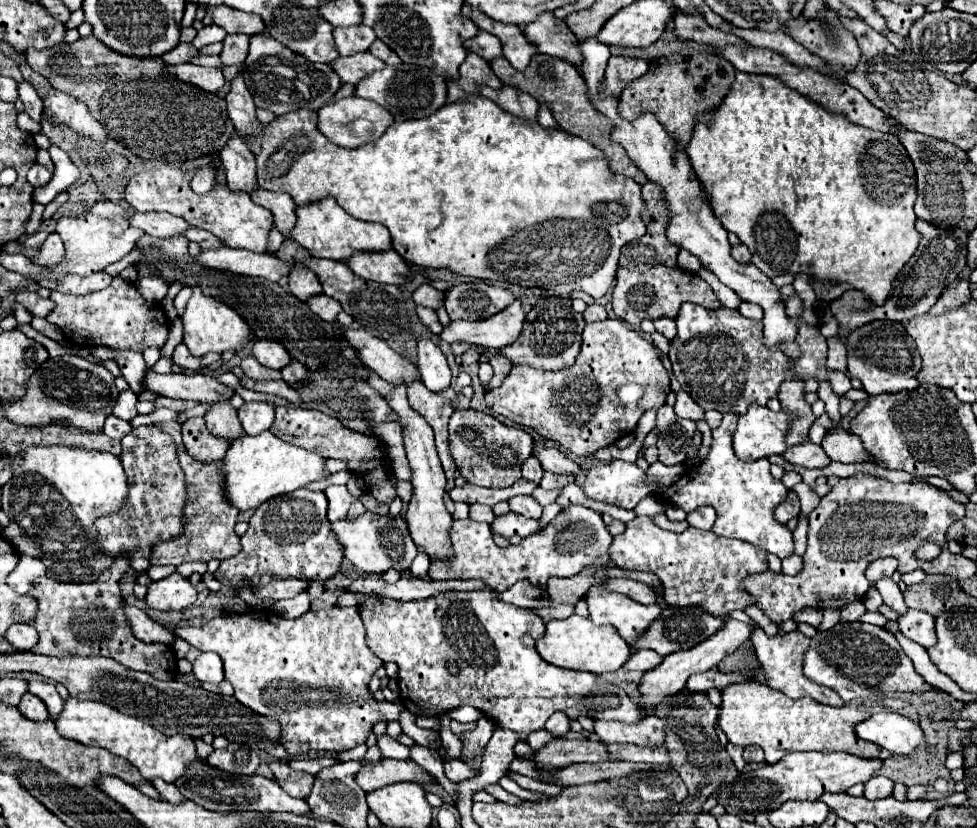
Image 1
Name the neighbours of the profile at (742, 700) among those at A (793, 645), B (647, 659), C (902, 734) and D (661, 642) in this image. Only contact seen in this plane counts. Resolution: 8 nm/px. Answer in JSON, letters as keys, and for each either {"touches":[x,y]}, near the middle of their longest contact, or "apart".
{"A":{"touches":[803,697]},"B":"apart","C":{"touches":[862,738]},"D":"apart"}

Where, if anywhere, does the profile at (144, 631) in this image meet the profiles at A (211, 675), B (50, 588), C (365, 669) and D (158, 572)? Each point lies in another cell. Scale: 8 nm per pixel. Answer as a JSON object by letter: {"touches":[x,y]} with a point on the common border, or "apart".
{"A":"apart","B":{"touches":[136,636]},"C":{"touches":[170,630]},"D":"apart"}

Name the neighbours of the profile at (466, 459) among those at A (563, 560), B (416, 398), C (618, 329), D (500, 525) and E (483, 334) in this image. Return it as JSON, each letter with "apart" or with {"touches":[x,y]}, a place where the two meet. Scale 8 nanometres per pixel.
{"A":"apart","B":{"touches":[448,441]},"C":{"touches":[525,429]},"D":"apart","E":"apart"}

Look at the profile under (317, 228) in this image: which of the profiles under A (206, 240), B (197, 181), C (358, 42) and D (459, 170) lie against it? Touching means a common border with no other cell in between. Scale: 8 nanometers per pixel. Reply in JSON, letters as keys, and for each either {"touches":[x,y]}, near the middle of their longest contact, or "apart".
{"A":"apart","B":"apart","C":"apart","D":{"touches":[352,215]}}

